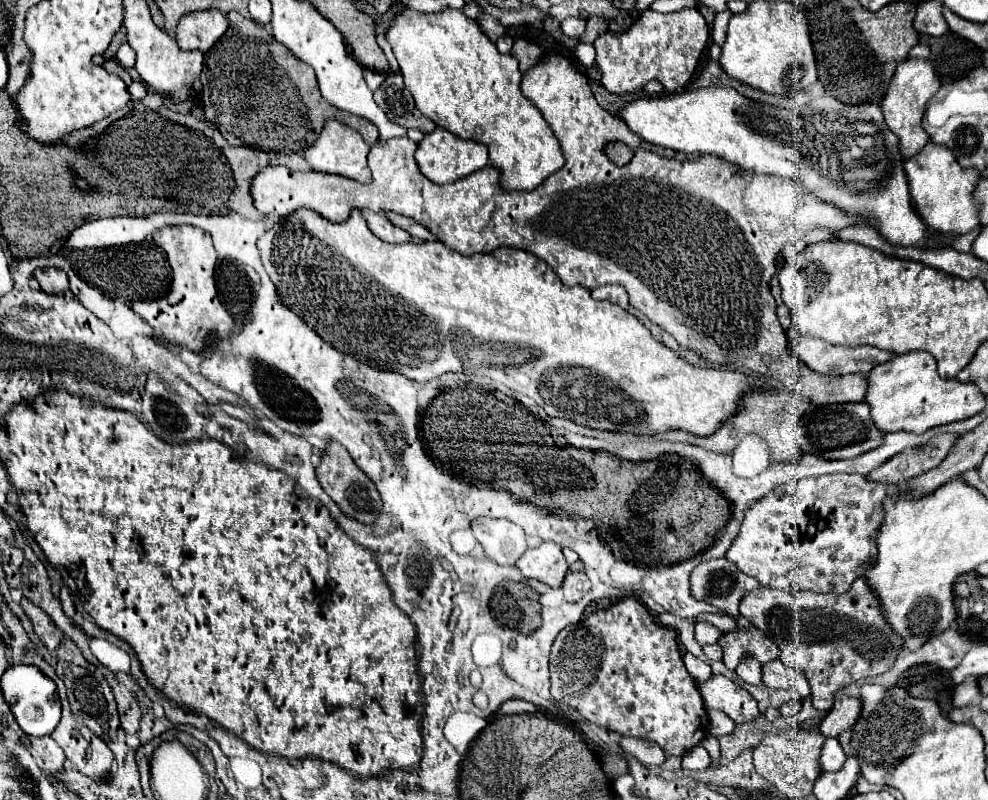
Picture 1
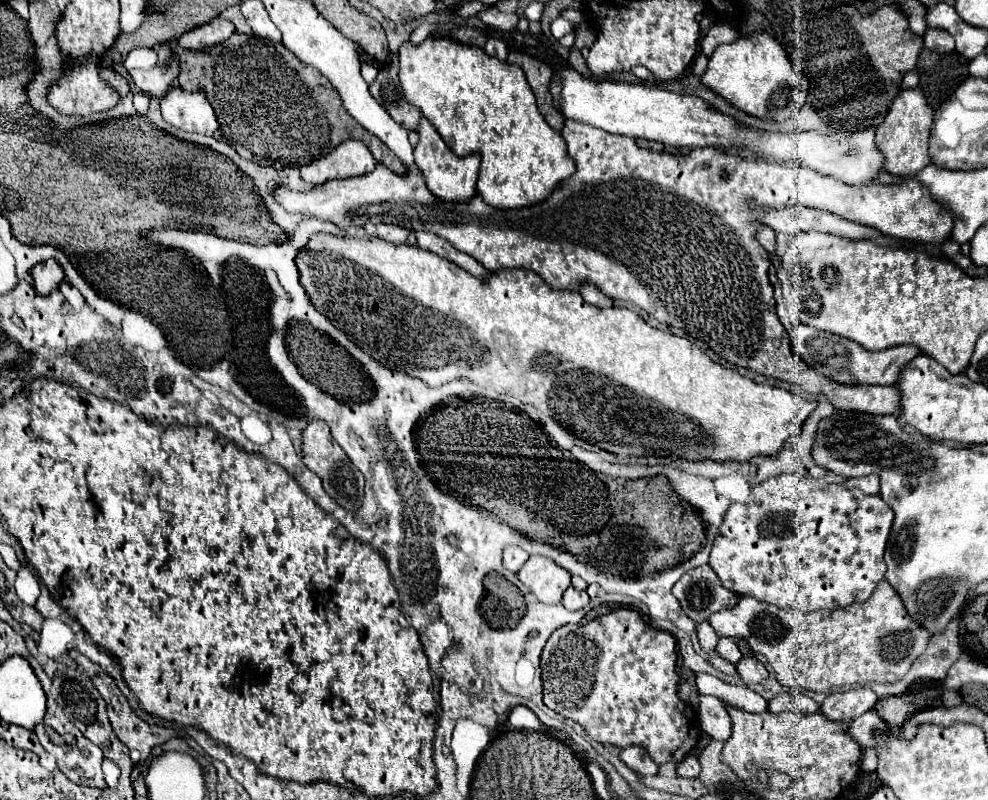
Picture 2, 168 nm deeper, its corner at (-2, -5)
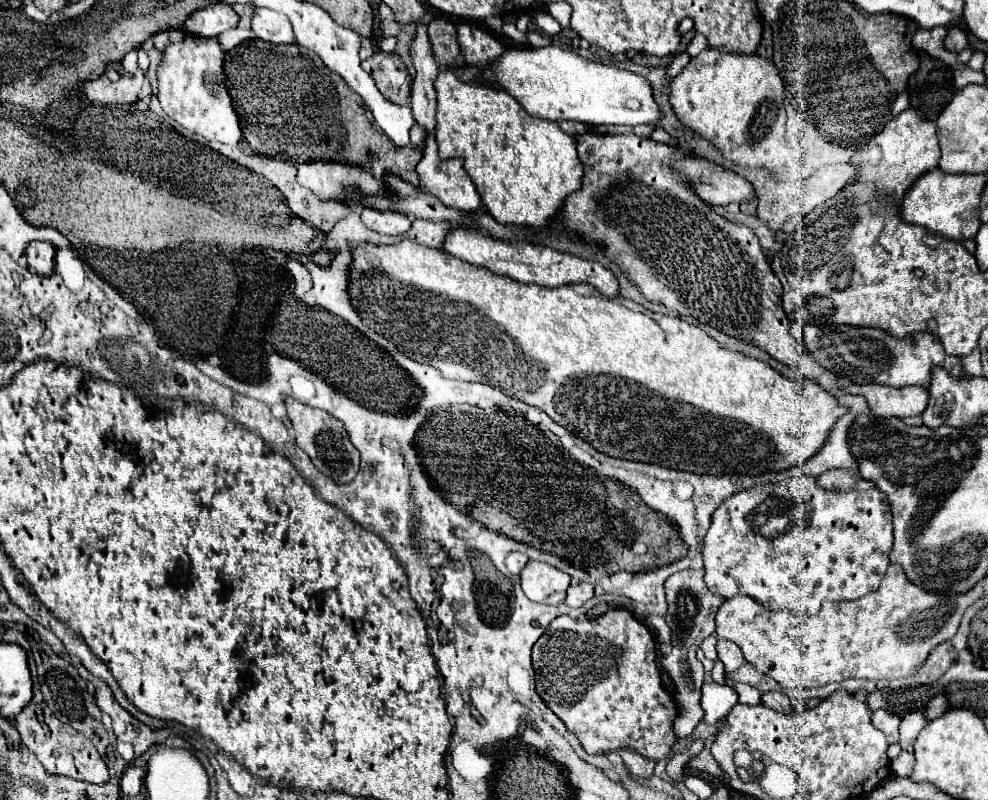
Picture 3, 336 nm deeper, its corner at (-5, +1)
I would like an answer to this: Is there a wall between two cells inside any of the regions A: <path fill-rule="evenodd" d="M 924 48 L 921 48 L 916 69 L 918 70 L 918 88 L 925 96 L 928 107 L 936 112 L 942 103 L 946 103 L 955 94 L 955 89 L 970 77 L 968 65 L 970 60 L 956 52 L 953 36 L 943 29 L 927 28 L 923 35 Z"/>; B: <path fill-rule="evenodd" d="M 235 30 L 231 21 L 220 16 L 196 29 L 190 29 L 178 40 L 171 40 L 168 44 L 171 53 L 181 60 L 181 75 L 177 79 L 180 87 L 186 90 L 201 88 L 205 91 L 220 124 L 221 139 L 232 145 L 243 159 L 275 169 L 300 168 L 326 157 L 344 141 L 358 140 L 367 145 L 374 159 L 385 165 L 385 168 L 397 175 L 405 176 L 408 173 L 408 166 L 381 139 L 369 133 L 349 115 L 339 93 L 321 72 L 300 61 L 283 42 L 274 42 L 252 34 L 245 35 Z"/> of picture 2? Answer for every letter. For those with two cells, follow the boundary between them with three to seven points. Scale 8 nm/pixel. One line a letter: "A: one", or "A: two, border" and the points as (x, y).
A: two, border (924, 48), (939, 53), (955, 52)
B: two, border (236, 32), (233, 32), (225, 40), (212, 44), (205, 49), (187, 49), (178, 40)

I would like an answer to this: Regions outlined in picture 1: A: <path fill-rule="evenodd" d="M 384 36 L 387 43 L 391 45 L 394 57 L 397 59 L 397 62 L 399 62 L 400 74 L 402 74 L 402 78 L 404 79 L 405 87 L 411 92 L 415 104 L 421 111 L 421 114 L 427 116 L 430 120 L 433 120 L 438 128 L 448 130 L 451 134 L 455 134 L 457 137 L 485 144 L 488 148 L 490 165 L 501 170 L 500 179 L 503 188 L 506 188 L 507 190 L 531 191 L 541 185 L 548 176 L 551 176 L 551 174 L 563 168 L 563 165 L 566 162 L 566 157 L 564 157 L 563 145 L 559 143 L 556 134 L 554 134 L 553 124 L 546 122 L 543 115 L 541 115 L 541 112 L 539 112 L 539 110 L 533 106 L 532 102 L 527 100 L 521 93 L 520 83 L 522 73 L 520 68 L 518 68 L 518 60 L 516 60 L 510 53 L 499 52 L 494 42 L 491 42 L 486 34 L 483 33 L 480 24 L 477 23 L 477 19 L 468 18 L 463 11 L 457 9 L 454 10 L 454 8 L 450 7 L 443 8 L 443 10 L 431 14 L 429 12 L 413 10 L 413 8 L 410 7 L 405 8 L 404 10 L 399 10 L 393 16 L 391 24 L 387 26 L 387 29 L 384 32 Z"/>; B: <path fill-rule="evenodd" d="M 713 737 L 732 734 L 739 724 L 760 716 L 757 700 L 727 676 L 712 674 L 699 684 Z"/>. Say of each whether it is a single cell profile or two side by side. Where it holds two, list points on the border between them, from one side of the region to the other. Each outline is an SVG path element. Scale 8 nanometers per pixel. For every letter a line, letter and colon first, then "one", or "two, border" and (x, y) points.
A: one
B: two, border (706, 709), (721, 709), (737, 725)

